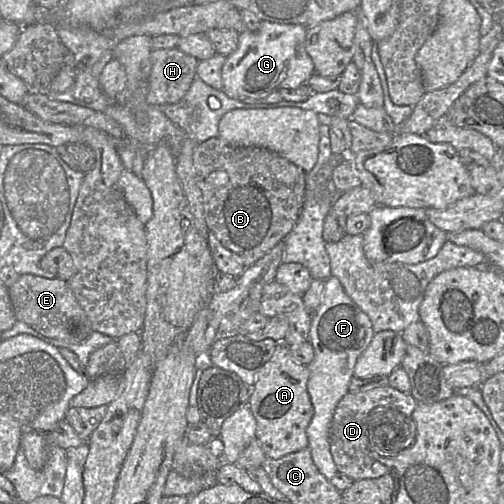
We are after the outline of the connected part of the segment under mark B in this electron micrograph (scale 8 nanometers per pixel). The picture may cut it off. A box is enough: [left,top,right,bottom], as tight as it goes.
[193,137,306,268]

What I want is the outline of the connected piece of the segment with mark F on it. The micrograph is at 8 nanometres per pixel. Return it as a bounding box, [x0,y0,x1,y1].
[307,275,376,480]

